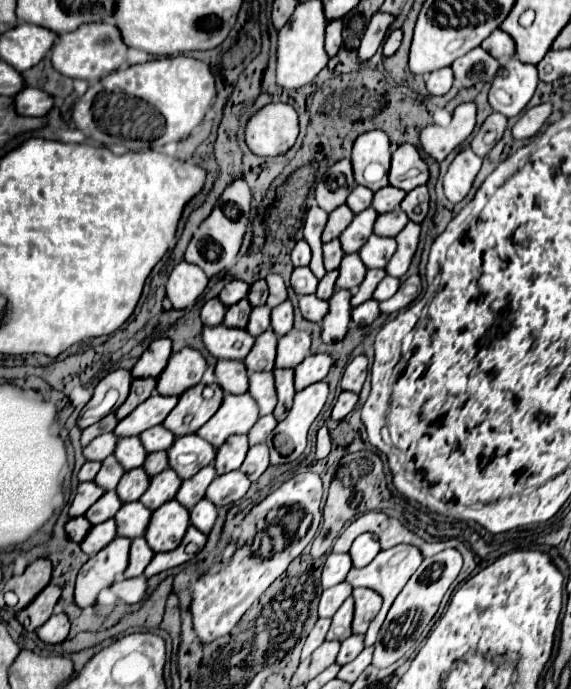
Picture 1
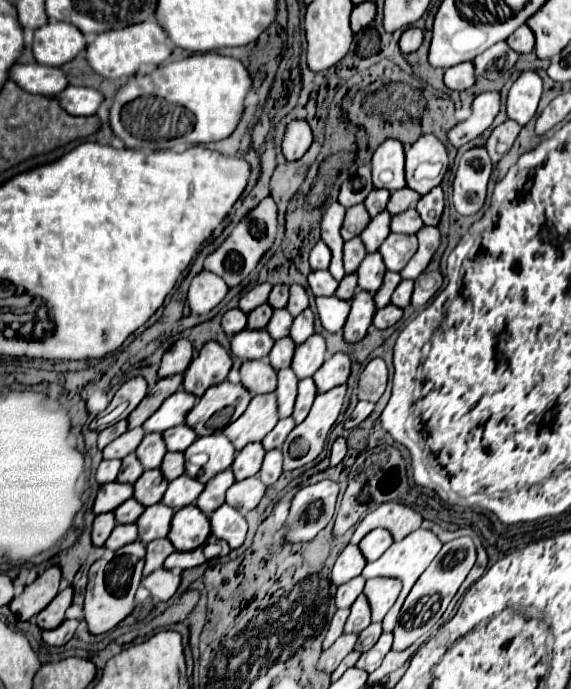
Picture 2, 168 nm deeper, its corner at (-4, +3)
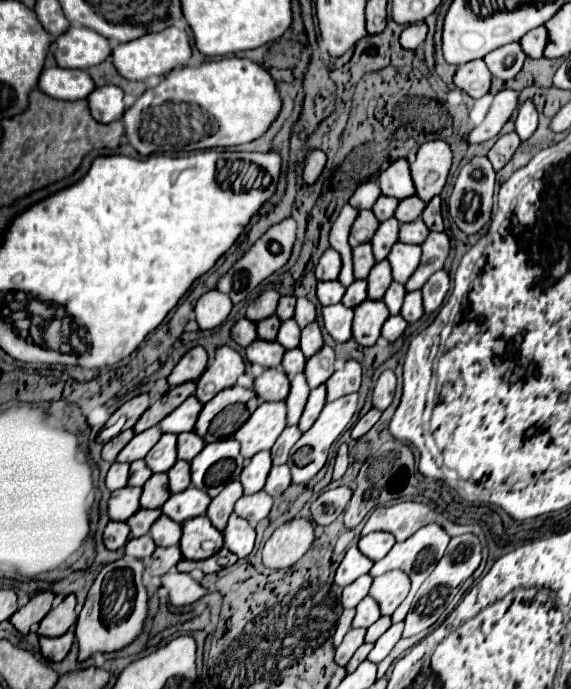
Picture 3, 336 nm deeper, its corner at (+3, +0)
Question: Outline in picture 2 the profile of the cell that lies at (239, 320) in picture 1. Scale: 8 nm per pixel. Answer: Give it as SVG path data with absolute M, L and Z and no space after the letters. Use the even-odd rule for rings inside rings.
M267 303L255 307L253 311L247 313L247 327L249 329L261 329L261 327L265 327L269 317L271 317L271 313L273 313L273 307L267 305Z

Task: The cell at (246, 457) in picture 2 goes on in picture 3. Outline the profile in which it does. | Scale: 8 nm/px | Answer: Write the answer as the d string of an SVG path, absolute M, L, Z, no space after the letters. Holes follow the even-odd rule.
M258 452L258 456L254 456L246 468L242 470L240 482L244 486L244 494L256 494L264 488L268 472L272 468L272 458L270 452Z

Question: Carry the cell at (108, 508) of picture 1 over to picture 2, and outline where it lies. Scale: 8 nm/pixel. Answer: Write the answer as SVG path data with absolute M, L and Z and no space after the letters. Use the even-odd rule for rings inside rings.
M127 499L123 501L117 509L113 509L113 515L117 519L117 523L135 523L135 519L143 513L143 505L135 499Z

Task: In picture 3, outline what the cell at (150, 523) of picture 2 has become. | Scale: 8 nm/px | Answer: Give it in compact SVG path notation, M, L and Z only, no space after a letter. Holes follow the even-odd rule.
M160 516L154 522L154 528L150 528L150 536L158 546L172 546L180 544L182 538L182 524L170 520L168 516Z

